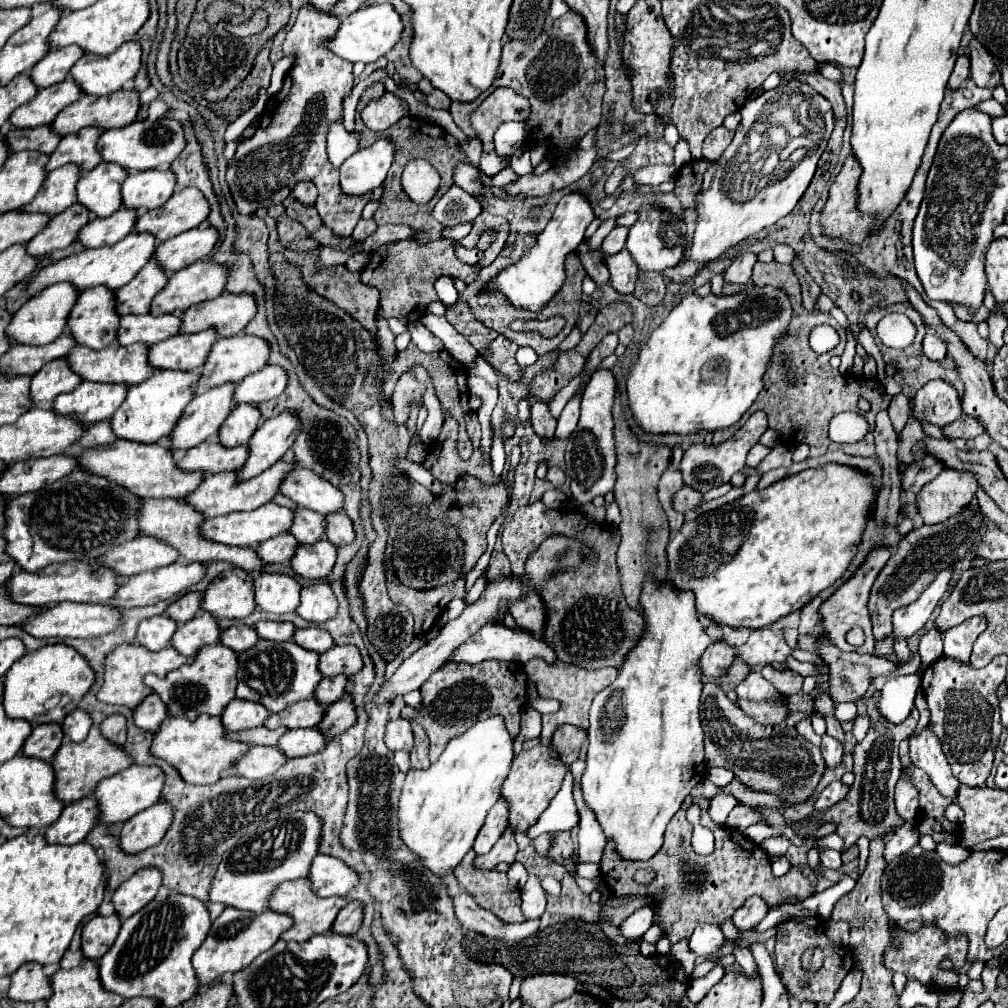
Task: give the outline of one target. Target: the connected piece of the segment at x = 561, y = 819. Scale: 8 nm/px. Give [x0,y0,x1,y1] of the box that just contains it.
[528,771,576,838]

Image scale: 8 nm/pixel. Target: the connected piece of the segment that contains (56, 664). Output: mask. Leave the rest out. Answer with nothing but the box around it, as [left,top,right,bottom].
[2,644,94,724]

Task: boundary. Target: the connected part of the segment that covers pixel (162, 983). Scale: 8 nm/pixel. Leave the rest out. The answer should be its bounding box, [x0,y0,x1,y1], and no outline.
[100,894,212,1006]

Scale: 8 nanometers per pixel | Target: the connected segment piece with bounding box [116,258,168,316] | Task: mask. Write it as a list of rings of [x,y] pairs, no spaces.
[[[152,258],[138,272],[138,276],[132,282],[128,282],[120,290],[116,290],[118,314],[120,316],[148,314],[148,308],[150,308],[156,292],[160,292],[160,288],[164,288],[166,282],[168,282],[168,272],[164,272],[164,268],[160,268],[158,260]]]

